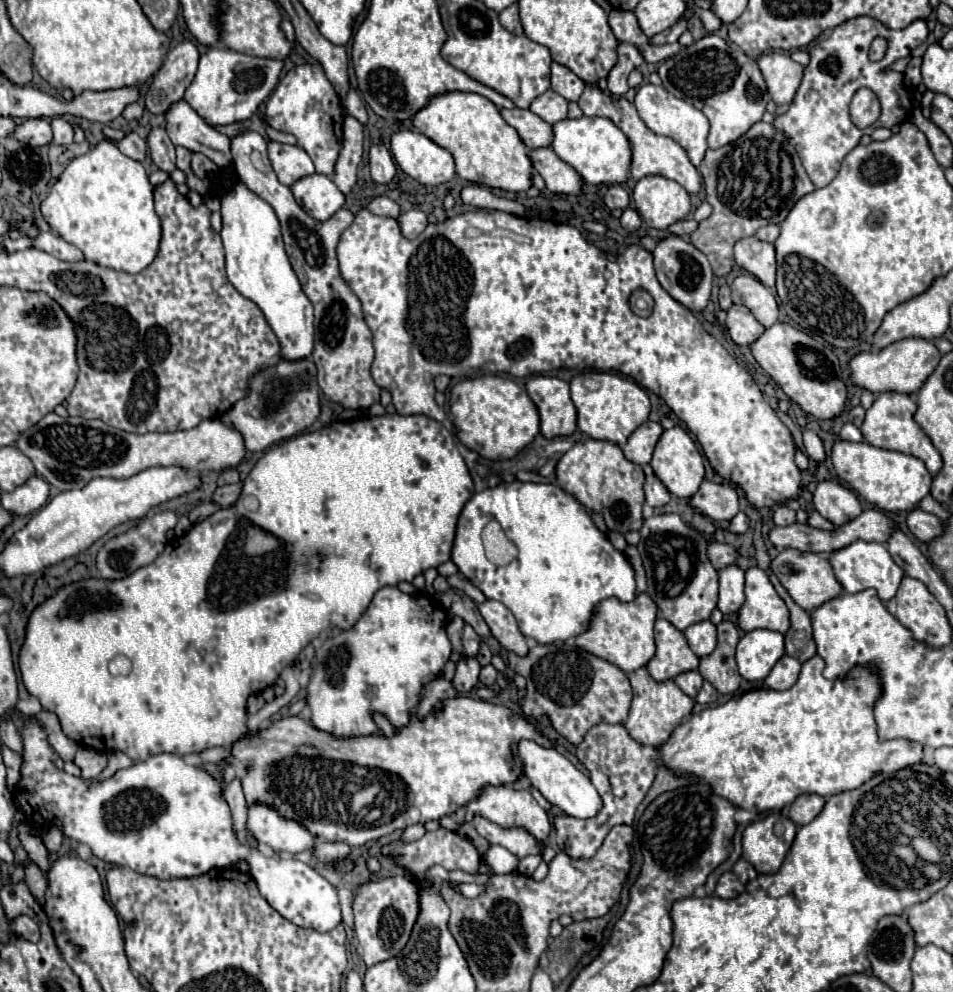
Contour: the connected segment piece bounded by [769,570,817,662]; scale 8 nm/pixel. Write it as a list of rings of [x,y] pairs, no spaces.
[[[769,570],[769,578],[771,578],[771,584],[775,586],[777,594],[783,598],[783,602],[787,604],[789,608],[789,616],[791,616],[791,626],[789,630],[785,632],[785,654],[791,656],[791,658],[797,658],[799,662],[805,662],[809,660],[811,656],[815,656],[817,648],[815,648],[815,642],[813,642],[813,628],[811,628],[811,618],[809,614],[799,608],[791,596],[787,594],[787,590],[781,586],[781,582],[777,580],[777,576]]]

